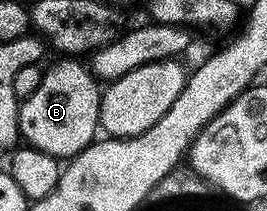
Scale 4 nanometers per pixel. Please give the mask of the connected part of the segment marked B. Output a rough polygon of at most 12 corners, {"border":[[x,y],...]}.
{"border":[[58,58],[18,106],[18,134],[59,162],[100,132],[89,63]]}

